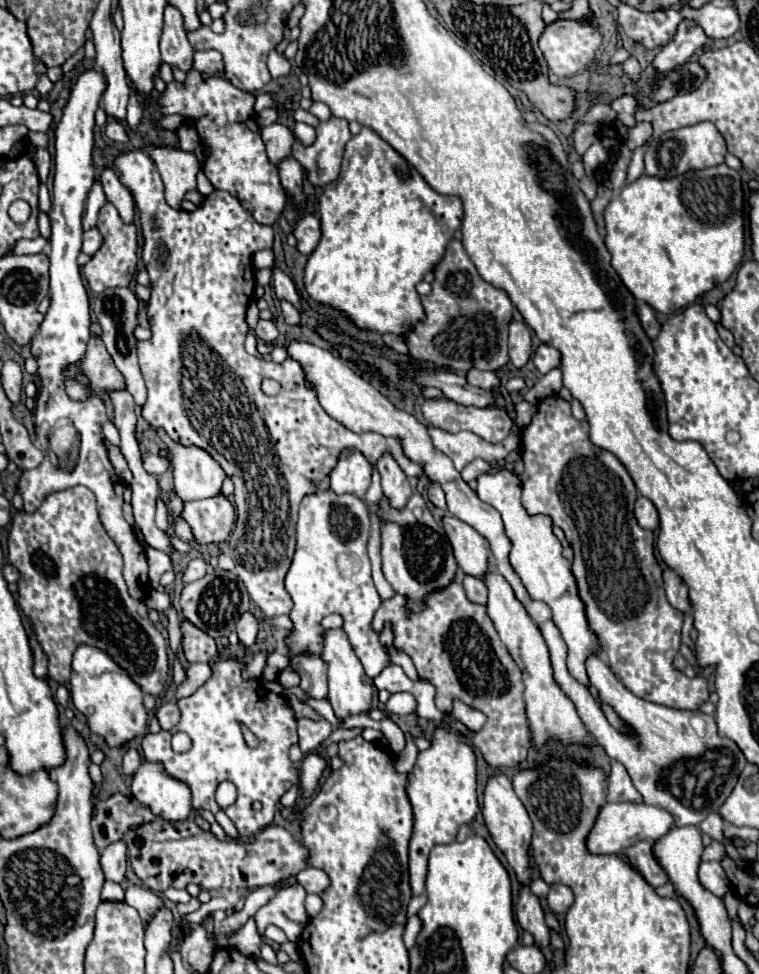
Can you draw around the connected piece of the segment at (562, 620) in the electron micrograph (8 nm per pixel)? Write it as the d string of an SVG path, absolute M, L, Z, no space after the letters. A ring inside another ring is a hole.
M500 470L496 474L482 472L476 478L476 482L478 482L478 486L476 486L478 498L482 502L494 506L502 514L506 536L512 542L512 550L510 550L508 558L510 558L514 572L520 576L530 600L542 600L552 610L552 620L554 620L556 628L560 630L562 640L568 646L566 666L568 666L570 676L576 682L580 682L582 686L586 686L592 696L598 698L598 690L590 684L588 674L586 674L586 660L590 656L602 654L602 644L600 644L598 634L588 626L586 604L582 602L582 598L578 594L578 582L576 582L576 576L572 574L572 564L562 556L562 544L552 532L550 516L526 512L526 508L520 502L522 482L514 470Z

